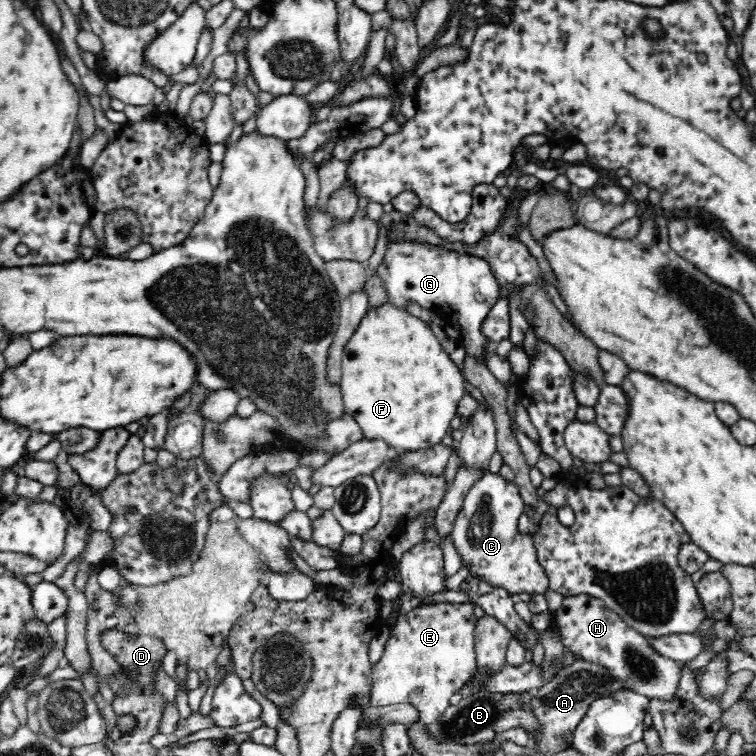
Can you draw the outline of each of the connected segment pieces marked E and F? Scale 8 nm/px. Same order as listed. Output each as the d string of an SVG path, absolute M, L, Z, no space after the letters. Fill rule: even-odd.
M435 603L430 606L414 605L405 614L399 614L390 628L382 659L373 666L373 684L371 706L390 706L392 704L410 704L418 711L418 722L424 726L440 721L451 706L450 697L462 691L474 678L477 670L475 656L474 629L477 618L472 603Z
M382 304L378 306L378 308L372 308L367 311L364 318L360 321L360 324L356 327L354 334L352 334L348 342L346 342L343 352L340 385L345 414L347 417L353 418L358 425L360 425L363 436L367 440L384 440L395 453L400 451L422 450L442 443L442 439L446 436L448 428L450 428L450 420L457 414L457 406L459 400L464 396L466 382L462 376L462 372L460 372L460 369L458 369L452 359L450 359L448 353L444 351L442 344L438 341L432 329L430 329L428 323L408 313L404 308L397 308L394 304Z

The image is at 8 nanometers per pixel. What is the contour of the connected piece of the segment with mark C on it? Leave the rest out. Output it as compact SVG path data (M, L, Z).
M486 472L464 496L462 508L450 532L462 566L468 567L469 574L474 573L490 585L506 589L515 597L522 592L543 595L549 588L548 577L537 561L533 535L517 527L524 507L523 498L514 481L504 479L500 473Z

